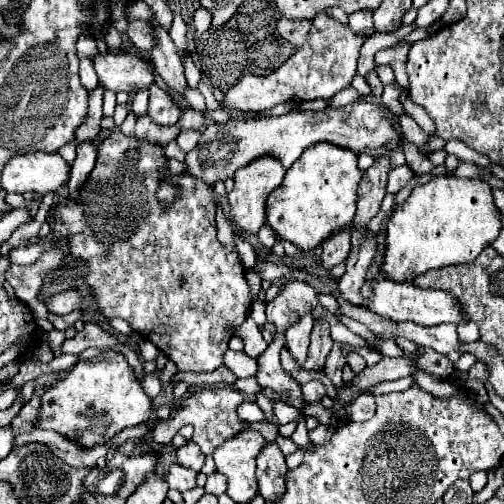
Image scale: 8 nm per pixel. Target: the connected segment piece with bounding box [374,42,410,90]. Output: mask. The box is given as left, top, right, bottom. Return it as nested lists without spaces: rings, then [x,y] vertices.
[[[400,42],[388,50],[380,50],[376,54],[376,66],[382,66],[382,64],[388,64],[392,66],[394,74],[396,74],[396,82],[408,90],[408,76],[406,76],[406,56],[408,56],[408,44]]]

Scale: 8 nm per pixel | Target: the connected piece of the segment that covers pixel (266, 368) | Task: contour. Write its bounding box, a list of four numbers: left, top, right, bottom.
[258,332,304,416]

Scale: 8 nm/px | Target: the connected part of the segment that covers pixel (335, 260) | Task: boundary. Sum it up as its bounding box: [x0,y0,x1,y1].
[322,228,350,268]

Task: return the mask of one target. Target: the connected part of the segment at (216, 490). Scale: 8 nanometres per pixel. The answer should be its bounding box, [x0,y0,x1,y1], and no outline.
[204,472,226,496]

